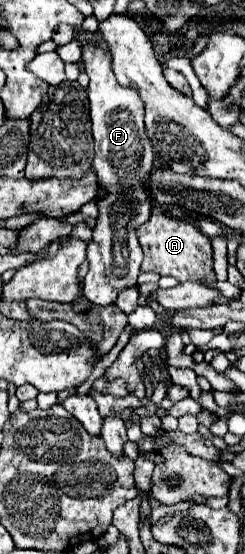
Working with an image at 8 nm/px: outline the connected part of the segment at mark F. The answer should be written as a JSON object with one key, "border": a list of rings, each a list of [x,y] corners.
{"border":[[[94,16],[84,18],[82,32],[92,34],[82,44],[82,62],[84,72],[90,76],[88,100],[90,100],[90,120],[92,120],[92,136],[96,146],[96,156],[92,160],[92,168],[98,176],[102,190],[106,196],[98,200],[100,216],[96,220],[94,238],[88,244],[88,262],[90,270],[82,284],[82,296],[92,306],[108,306],[114,304],[116,296],[136,284],[142,264],[142,248],[136,240],[136,228],[148,220],[150,212],[150,192],[144,188],[144,180],[148,180],[148,172],[154,166],[154,150],[144,130],[144,102],[134,88],[120,86],[112,72],[112,56],[108,52],[108,44],[98,36],[98,20]]]}

